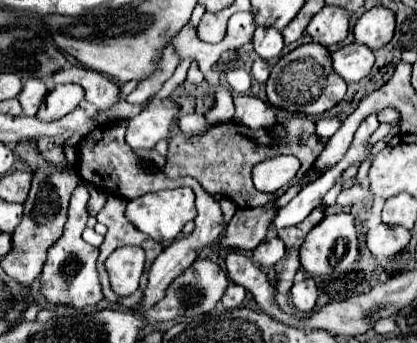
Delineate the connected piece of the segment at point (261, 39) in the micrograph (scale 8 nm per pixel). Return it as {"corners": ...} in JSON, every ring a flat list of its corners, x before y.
{"corners":[[258,27,254,31,254,49,256,53,268,61,268,59,274,59,280,55,282,47,284,47,284,41,282,41,282,33,280,31,270,31,268,27]]}

